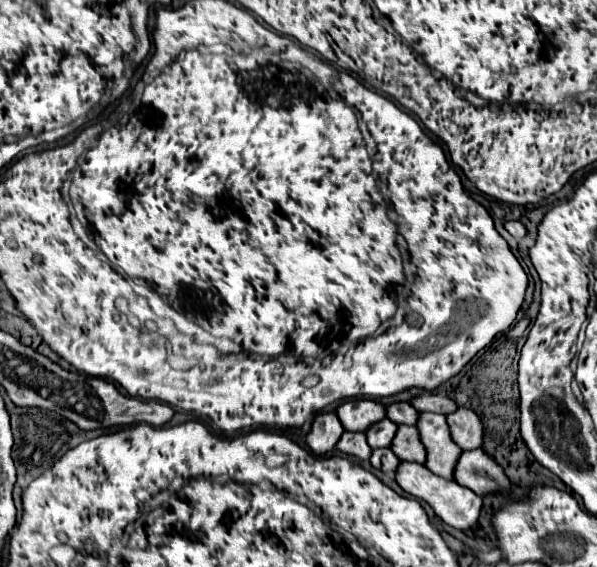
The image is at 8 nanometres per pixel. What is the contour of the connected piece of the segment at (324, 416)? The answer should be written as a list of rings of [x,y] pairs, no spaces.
[[[321,412],[315,416],[313,426],[307,434],[307,446],[315,454],[327,454],[329,450],[335,448],[337,438],[341,438],[343,426],[339,418],[333,412]]]

